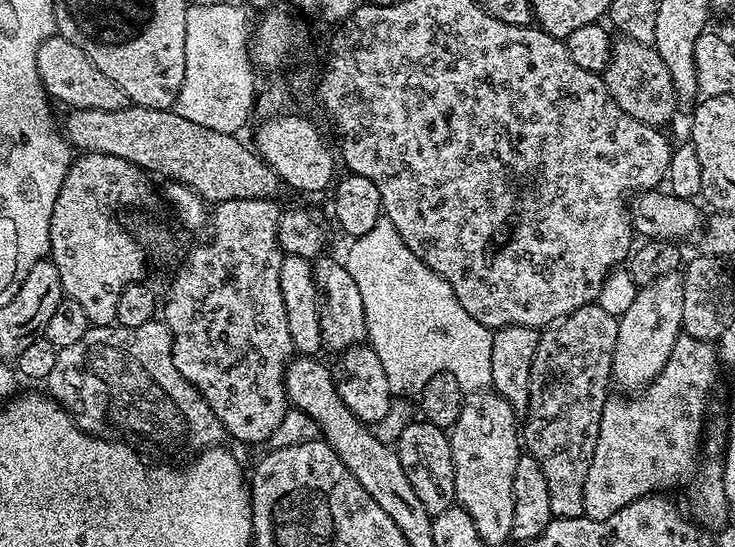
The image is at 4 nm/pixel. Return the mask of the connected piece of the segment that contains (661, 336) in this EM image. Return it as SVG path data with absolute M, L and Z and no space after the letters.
M679 271L666 274L654 282L643 285L639 289L634 302L626 312L619 316L618 342L614 346L612 359L612 379L615 387L624 394L636 394L651 384L662 366L666 366L666 358L670 358L670 350L674 350L674 342L682 335L682 294L684 278Z

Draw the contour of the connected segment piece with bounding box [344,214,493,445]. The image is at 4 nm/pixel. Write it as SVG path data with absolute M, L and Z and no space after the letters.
M381 214L370 230L353 240L344 265L361 291L367 341L381 359L386 382L396 397L385 418L372 429L379 441L393 445L416 416L413 403L399 396L417 397L438 373L454 374L466 394L491 385L493 331L466 313L450 284L406 246L388 216Z

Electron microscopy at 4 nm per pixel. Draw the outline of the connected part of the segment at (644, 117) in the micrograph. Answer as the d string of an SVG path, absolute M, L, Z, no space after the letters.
M617 39L612 45L608 68L602 75L614 102L618 102L618 106L622 106L630 118L638 118L638 122L643 124L664 126L675 114L678 101L674 82L670 78L670 70L666 70L666 62L662 62L653 45Z

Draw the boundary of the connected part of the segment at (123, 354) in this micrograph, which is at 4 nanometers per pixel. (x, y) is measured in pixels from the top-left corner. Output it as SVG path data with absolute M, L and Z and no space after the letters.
M159 319L137 328L89 327L88 332L82 334L82 339L74 342L74 346L57 351L54 370L50 370L46 381L46 392L68 411L82 431L92 436L145 440L160 448L185 448L191 454L217 447L223 441L220 439L226 436L222 422L218 422L206 398L202 398L198 389L186 382L182 374L178 374L172 357L172 335L168 333L168 325Z

